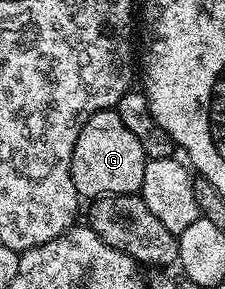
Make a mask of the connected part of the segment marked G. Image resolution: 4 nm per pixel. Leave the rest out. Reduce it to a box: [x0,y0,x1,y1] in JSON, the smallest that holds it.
[71,111,147,197]

